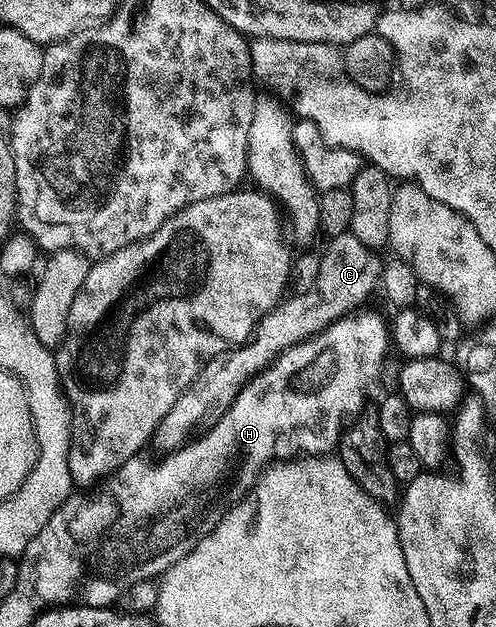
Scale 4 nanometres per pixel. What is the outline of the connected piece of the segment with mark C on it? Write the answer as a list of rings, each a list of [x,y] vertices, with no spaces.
[[[350,231],[330,238],[326,243],[327,250],[322,250],[321,271],[317,274],[317,283],[313,283],[313,291],[296,293],[280,301],[260,319],[246,343],[205,362],[191,386],[181,394],[177,403],[173,403],[173,407],[169,407],[165,419],[161,419],[155,428],[153,438],[153,445],[160,449],[160,454],[182,449],[196,436],[197,431],[219,421],[247,382],[252,381],[286,349],[300,345],[314,333],[348,316],[359,307],[354,305],[361,304],[371,292],[376,292],[381,268],[381,257],[376,250],[365,247]]]

